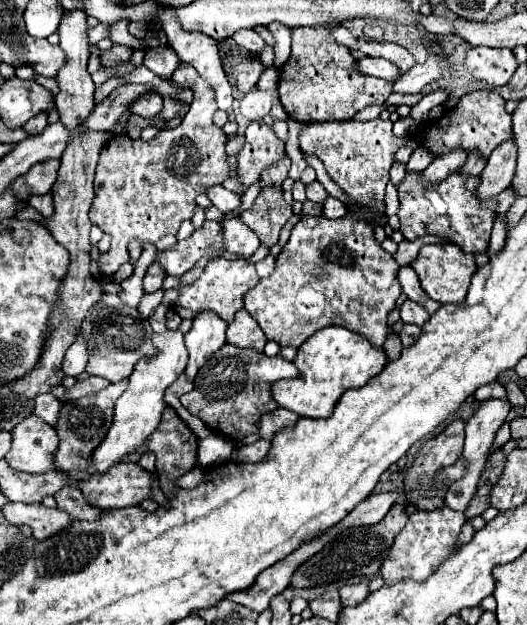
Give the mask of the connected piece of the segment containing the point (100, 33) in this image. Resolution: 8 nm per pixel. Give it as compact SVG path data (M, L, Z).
M99 23L99 25L93 27L93 29L87 29L87 31L89 31L89 33L87 33L87 41L89 41L89 45L95 45L97 41L105 39L109 29L111 29L111 25L103 25L103 23Z

